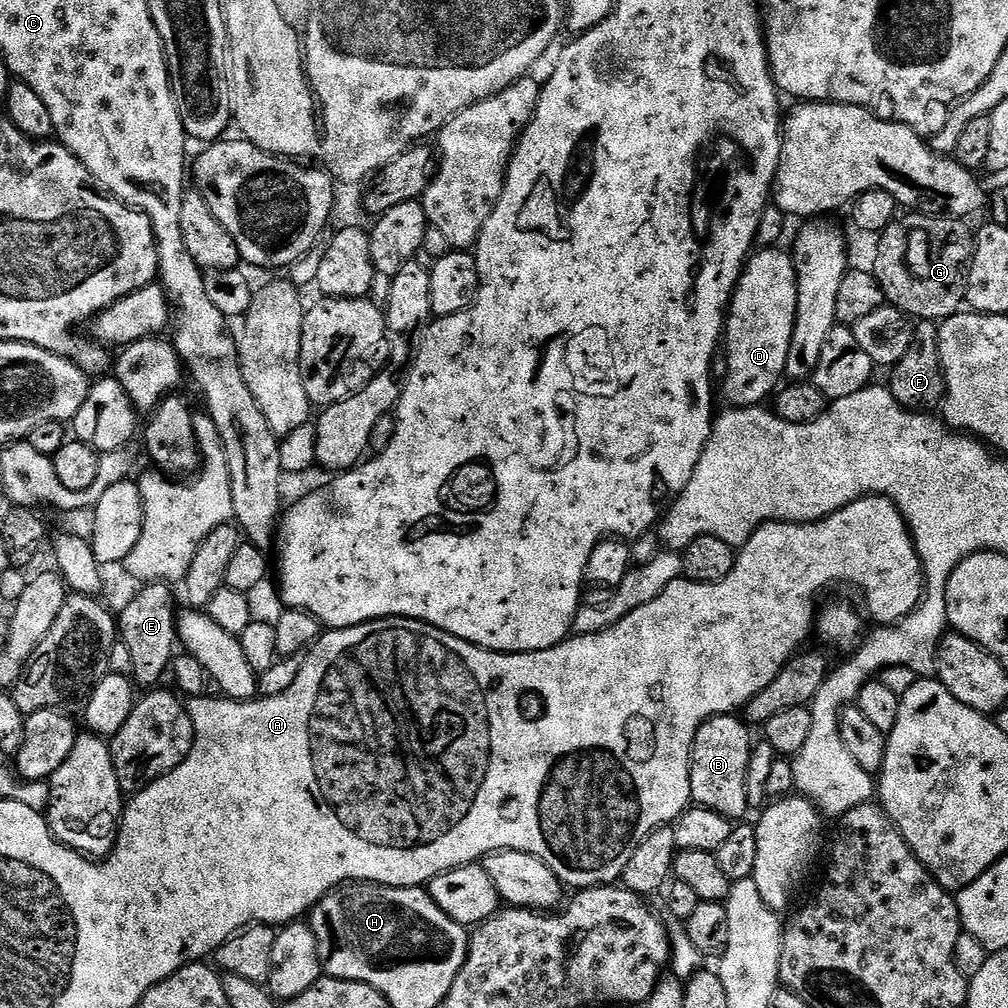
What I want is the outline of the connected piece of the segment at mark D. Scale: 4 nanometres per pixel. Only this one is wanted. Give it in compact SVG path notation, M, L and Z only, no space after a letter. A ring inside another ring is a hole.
M776 246L765 247L760 250L764 252L757 251L745 263L726 309L722 348L727 355L728 368L722 389L729 400L727 403L737 408L763 405L764 399L768 395L769 399L777 391L784 376L786 353L790 351L798 306L798 290L792 257L787 251L779 252L778 249Z

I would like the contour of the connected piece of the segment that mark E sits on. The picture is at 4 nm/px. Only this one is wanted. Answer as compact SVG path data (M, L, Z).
M148 582L128 600L128 605L118 612L118 639L126 642L130 650L134 674L131 679L141 689L152 690L163 676L169 675L172 661L178 652L176 622L178 607L173 585L168 582Z

